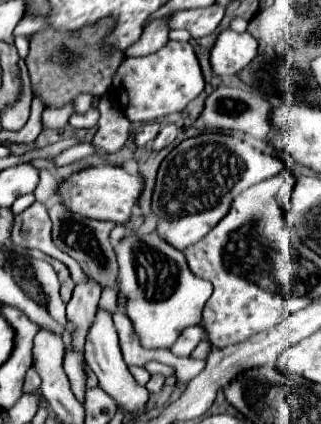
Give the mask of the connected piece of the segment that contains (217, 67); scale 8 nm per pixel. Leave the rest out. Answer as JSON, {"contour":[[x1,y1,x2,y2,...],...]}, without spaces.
{"contour":[[225,29,219,33,213,49,211,49,211,69,215,75,235,75,239,69,247,67,251,59,257,55,257,41,245,31,237,33,233,29]]}

